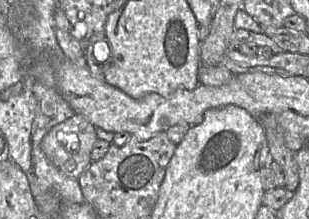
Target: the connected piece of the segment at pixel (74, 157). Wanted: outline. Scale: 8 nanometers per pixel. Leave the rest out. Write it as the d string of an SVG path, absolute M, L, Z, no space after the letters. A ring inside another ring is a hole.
M74 113L45 135L41 149L63 174L79 179L93 162L91 151L97 139L96 127L82 115Z

